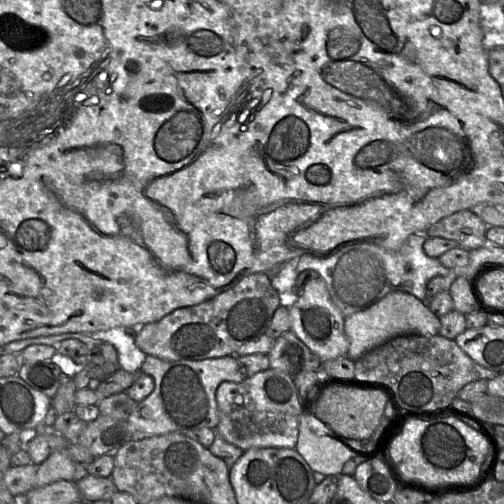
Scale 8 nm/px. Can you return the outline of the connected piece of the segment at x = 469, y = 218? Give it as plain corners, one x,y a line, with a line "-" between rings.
461,210
432,224
426,234
454,240
459,248
471,251
487,244
487,228
478,210

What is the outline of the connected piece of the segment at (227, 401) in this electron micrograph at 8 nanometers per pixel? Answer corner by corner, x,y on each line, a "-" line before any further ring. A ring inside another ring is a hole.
269,368
239,383
222,382
216,391
219,423
216,430
227,442
243,451
250,448
295,448
300,415
306,408
300,402
292,376

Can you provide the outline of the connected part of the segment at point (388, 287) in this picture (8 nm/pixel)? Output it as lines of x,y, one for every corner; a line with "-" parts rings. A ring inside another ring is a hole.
425,234
410,235
397,251
387,251
370,241
351,241
356,244
341,248
328,259
316,259
310,255
298,258
298,274
314,270
325,281
333,303
344,317
364,311
381,300
388,293
402,291
426,300
426,286
436,276
447,276
449,269
438,259
429,257
423,250

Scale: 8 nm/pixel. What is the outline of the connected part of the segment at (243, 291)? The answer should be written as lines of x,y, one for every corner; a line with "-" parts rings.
254,273
205,302
176,309
157,322
139,326
135,344
146,355
165,361
235,355
241,346
265,334
279,306
279,295
267,274

